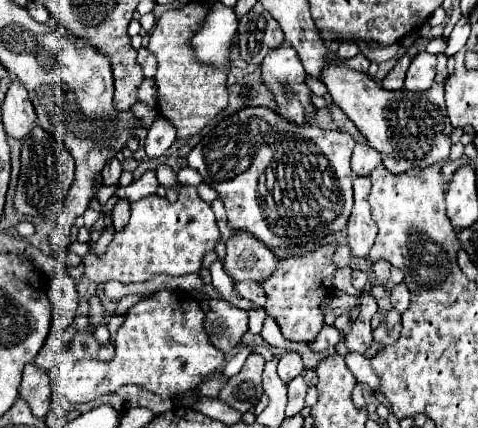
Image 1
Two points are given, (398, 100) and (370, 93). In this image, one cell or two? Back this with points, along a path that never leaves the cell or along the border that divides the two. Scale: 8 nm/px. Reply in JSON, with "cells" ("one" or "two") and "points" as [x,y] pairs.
{"cells":"one","points":[[384,95]]}

